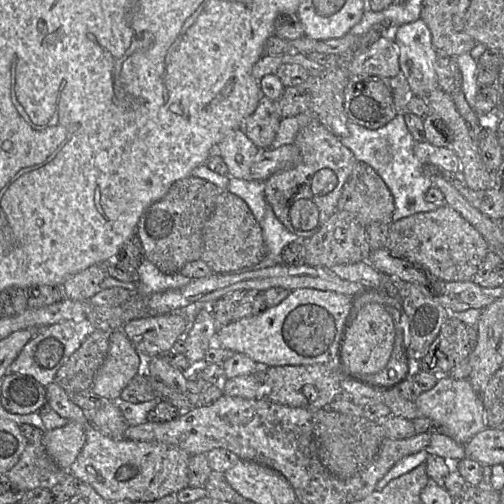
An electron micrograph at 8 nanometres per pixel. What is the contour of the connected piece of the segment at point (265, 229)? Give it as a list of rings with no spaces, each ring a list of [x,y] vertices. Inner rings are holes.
[[[268,204],[265,216],[259,224],[263,233],[266,253],[261,262],[251,268],[251,270],[281,264],[281,255],[285,247],[292,242],[300,240],[283,226]]]

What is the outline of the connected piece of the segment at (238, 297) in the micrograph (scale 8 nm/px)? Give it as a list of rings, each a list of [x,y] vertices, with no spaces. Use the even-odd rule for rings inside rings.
[[[256,289],[238,290],[209,305],[218,327],[263,312],[267,308],[264,292]]]

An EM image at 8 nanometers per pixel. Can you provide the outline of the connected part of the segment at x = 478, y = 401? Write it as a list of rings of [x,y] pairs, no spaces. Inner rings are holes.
[[[441,375],[432,389],[419,395],[415,405],[421,416],[439,422],[446,428],[446,435],[459,444],[465,445],[486,427],[482,397],[475,392],[469,380],[455,380]]]

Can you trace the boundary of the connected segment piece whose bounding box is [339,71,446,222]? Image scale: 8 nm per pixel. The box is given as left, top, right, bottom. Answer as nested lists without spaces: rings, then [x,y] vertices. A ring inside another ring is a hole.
[[[400,73],[388,80],[392,91],[394,105],[397,111],[396,117],[385,126],[370,130],[359,126],[348,120],[347,127],[349,135],[339,138],[342,145],[348,148],[357,162],[369,165],[385,182],[394,199],[394,213],[392,221],[396,222],[402,218],[414,214],[435,211],[446,205],[445,202],[430,203],[425,200],[425,194],[433,187],[429,177],[423,173],[423,164],[414,154],[414,140],[405,123],[404,114],[406,105],[412,96],[404,74]]]

